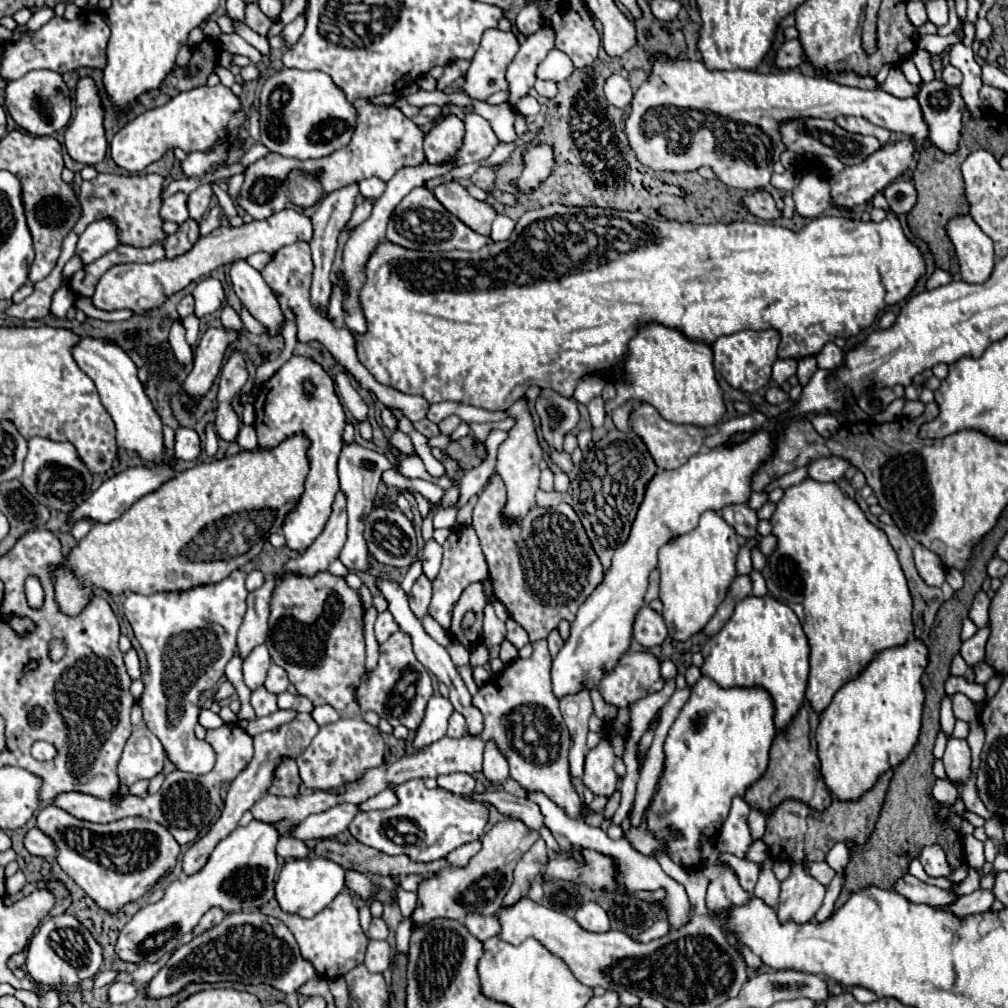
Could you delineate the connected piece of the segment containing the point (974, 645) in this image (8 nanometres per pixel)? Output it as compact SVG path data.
M989 626L985 628L979 628L979 632L965 640L961 644L961 656L963 660L969 664L969 666L975 666L977 662L981 662L985 658L985 644L987 644L987 638L989 638Z

